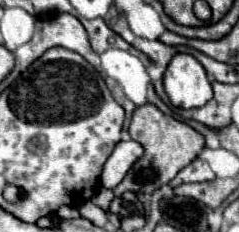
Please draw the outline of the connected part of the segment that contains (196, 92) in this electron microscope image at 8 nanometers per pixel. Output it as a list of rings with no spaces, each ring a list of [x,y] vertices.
[[[178,53],[164,73],[164,89],[174,107],[194,109],[212,99],[212,85],[204,67],[188,53]]]

